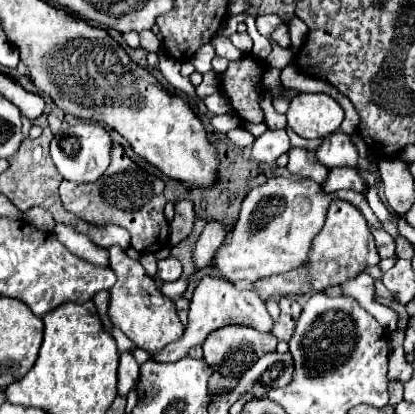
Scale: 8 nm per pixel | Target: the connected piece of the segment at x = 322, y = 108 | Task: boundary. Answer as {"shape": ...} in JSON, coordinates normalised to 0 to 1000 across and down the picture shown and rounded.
{"shape":[[[716,227],[687,280],[725,333],[778,333],[817,314],[827,261],[793,227]]]}

